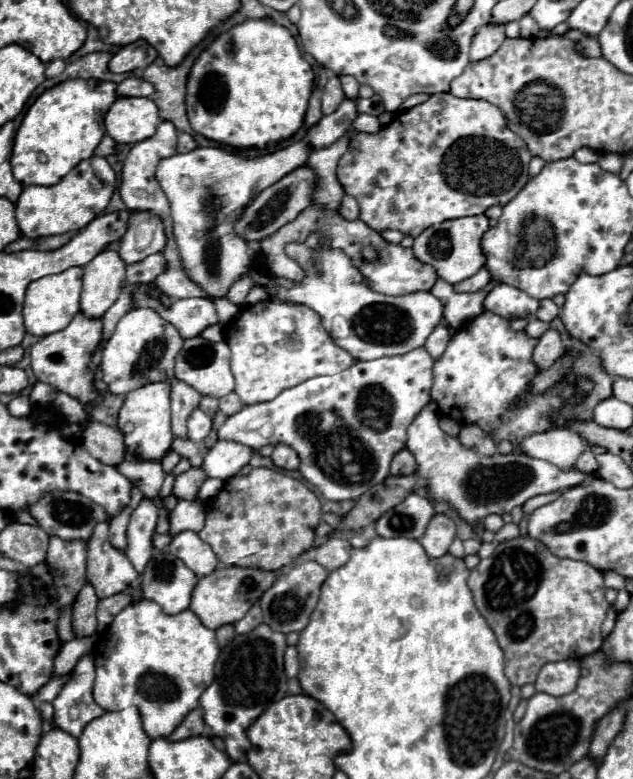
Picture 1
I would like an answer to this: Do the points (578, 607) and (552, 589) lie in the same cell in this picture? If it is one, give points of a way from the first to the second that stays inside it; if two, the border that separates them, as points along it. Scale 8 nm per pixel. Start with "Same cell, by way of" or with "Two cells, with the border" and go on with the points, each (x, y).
Same cell, by way of (566, 599)

